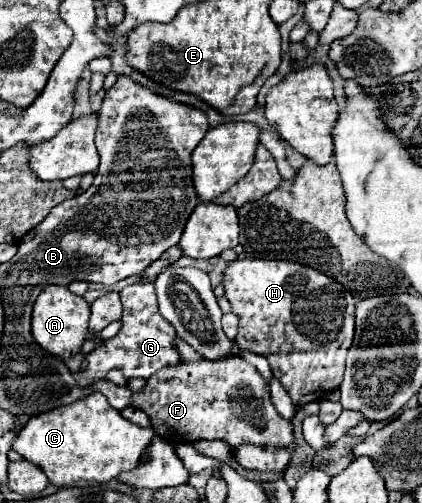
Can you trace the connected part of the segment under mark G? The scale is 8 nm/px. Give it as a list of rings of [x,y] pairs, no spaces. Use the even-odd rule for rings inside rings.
[[[154,283],[128,285],[120,291],[120,299],[124,305],[120,333],[116,337],[108,339],[108,343],[102,343],[92,353],[88,353],[84,363],[82,363],[82,371],[78,375],[92,379],[92,381],[98,381],[98,379],[106,379],[108,371],[118,369],[124,373],[124,377],[148,379],[162,367],[178,365],[180,353],[172,345],[176,331],[172,329],[172,325],[168,325],[164,321],[164,317],[158,311],[158,299],[156,299]]]

